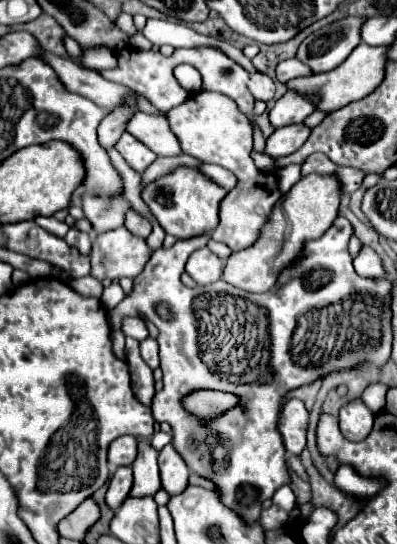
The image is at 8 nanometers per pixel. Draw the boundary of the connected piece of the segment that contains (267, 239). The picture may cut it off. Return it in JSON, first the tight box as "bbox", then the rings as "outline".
{"bbox":[223,174,341,292],"outline":[[[307,174],[303,176],[277,204],[271,214],[271,220],[265,224],[261,238],[241,252],[231,254],[225,260],[223,280],[233,284],[235,288],[247,292],[267,292],[287,264],[291,264],[303,248],[305,240],[319,238],[337,218],[341,200],[341,184],[337,182],[337,174]]]}

